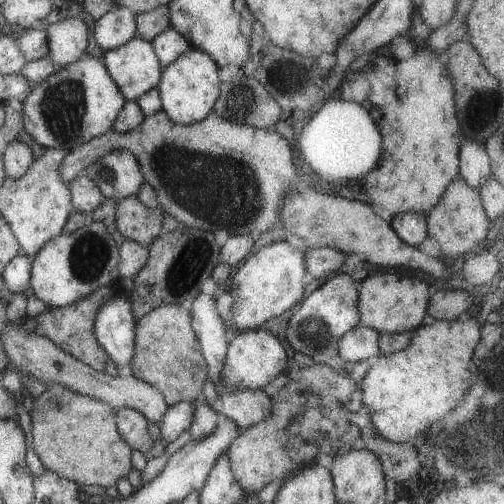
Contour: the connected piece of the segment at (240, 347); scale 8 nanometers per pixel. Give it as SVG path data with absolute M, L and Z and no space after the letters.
M259 327L255 330L236 333L229 337L226 360L222 368L222 386L226 390L262 389L287 371L287 356L282 340L270 330Z

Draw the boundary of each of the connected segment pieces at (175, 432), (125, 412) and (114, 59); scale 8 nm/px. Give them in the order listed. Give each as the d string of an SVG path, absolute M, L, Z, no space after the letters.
M182 401L170 407L166 416L160 422L160 441L169 445L174 442L182 432L186 432L193 422L196 401Z
M120 408L115 412L118 432L122 439L130 446L132 451L139 450L149 457L153 441L148 434L148 420L132 410L132 408Z
M139 37L108 50L102 60L126 101L137 101L142 94L157 88L163 72L152 44Z

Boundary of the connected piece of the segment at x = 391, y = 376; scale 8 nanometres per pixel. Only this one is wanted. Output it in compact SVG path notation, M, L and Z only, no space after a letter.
M471 316L459 317L455 320L435 319L430 326L420 326L414 332L412 344L390 356L377 356L372 366L361 381L362 403L369 413L371 426L385 441L392 443L413 442L420 433L431 428L444 414L448 414L456 404L464 398L470 388L470 370L468 364L473 360L480 342L482 330L478 322Z

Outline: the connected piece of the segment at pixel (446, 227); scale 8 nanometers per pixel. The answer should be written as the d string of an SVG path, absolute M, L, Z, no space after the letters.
M458 177L446 188L440 202L425 217L428 236L437 240L440 254L453 260L469 256L470 252L486 239L490 228L478 190L470 188L464 180L458 180Z

